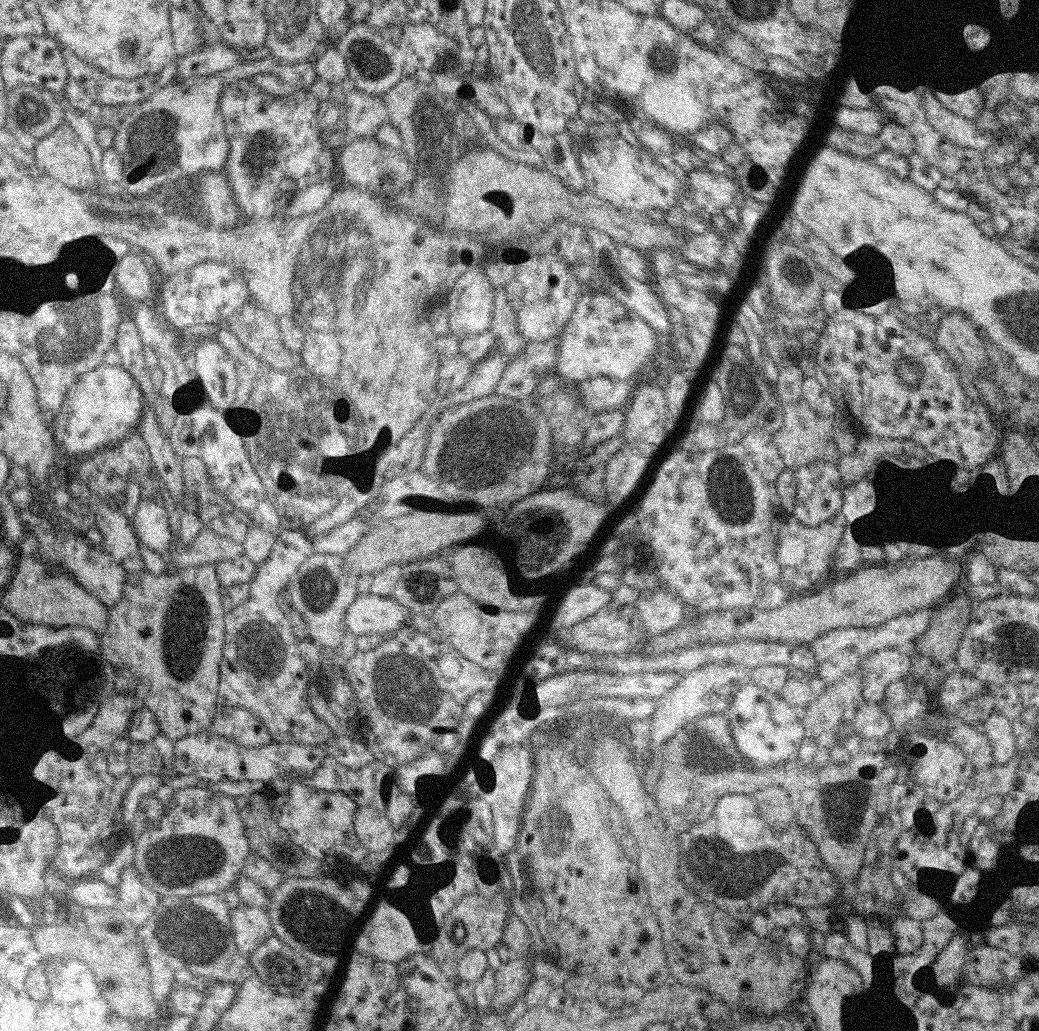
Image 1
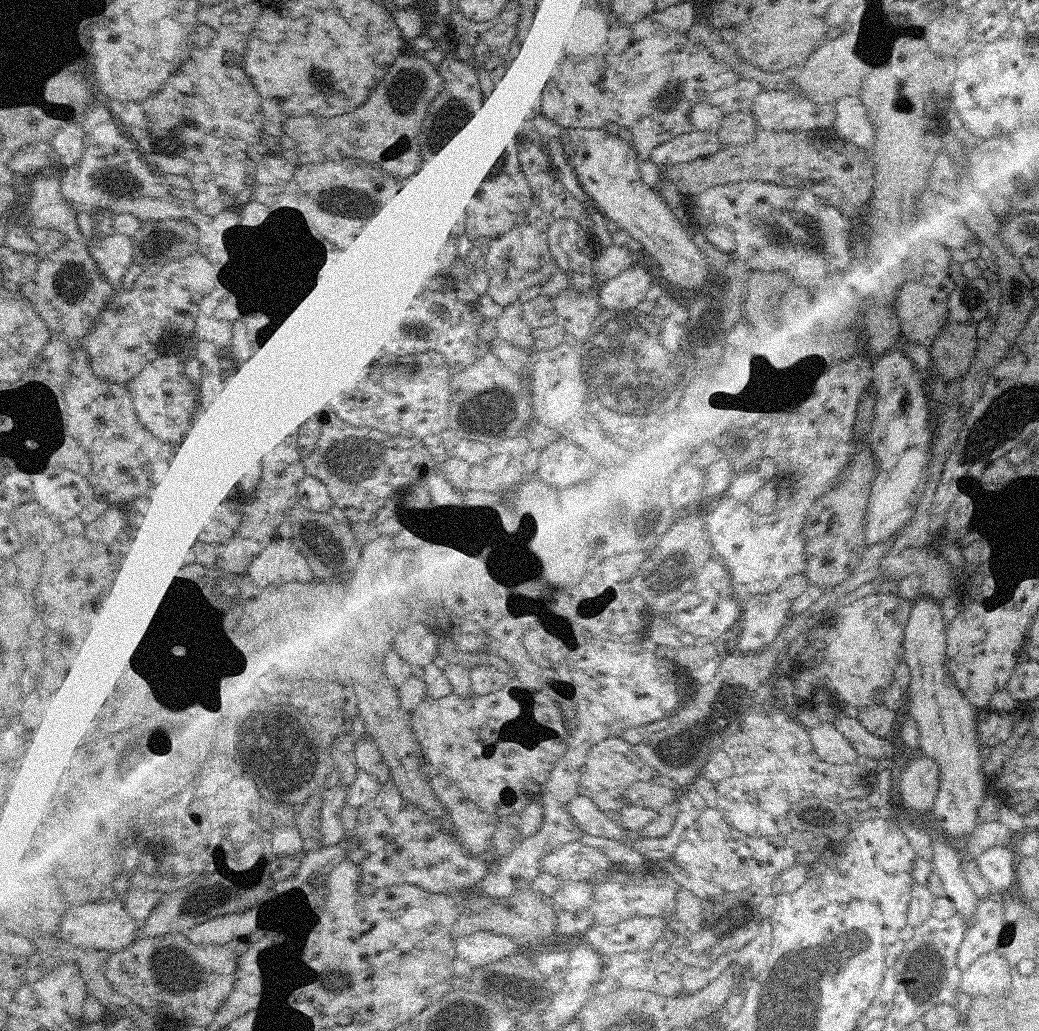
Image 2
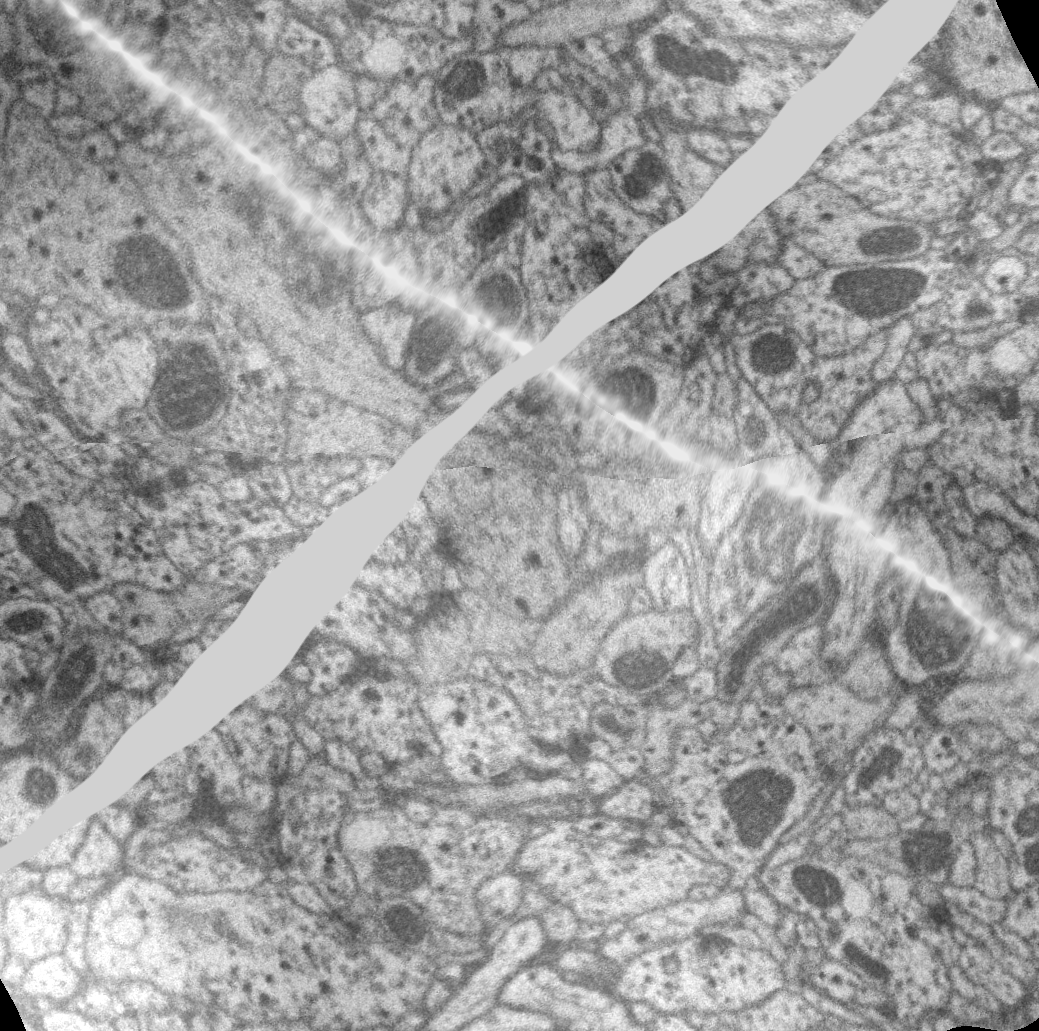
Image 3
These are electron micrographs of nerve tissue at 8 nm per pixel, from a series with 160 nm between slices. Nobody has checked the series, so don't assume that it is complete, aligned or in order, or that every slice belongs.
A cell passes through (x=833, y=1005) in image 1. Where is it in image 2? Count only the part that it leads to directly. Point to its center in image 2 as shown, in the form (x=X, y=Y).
(x=103, y=926)

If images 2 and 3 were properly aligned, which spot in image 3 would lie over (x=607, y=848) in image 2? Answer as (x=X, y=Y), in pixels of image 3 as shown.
(x=292, y=712)

